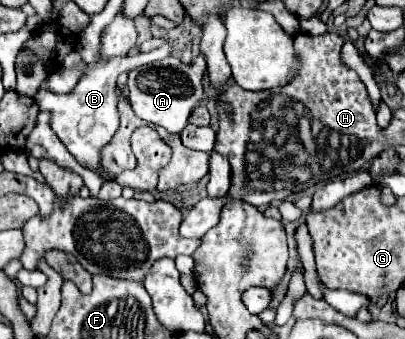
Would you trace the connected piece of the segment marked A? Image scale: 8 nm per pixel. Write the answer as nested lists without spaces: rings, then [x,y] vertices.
[[[203,55],[197,61],[183,63],[177,57],[165,57],[151,65],[137,67],[129,73],[127,89],[129,89],[129,103],[139,119],[151,123],[155,127],[163,127],[169,133],[181,133],[187,125],[191,111],[203,99],[203,73],[205,73],[205,59]]]

